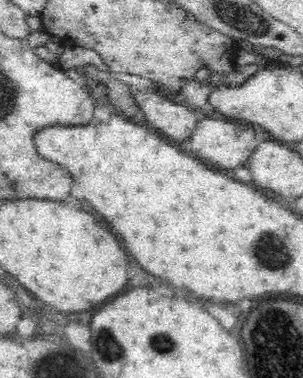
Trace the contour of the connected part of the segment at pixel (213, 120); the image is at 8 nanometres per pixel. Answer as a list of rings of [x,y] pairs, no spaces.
[[[217,115],[207,116],[198,121],[196,129],[190,135],[190,149],[198,151],[198,153],[191,153],[191,155],[202,160],[216,171],[236,169],[246,166],[248,158],[258,146],[258,143],[254,143],[254,141],[256,141],[256,135],[248,124],[232,122],[232,120]]]

